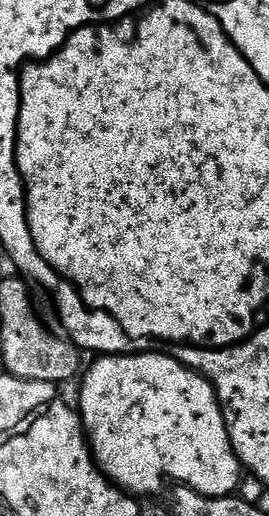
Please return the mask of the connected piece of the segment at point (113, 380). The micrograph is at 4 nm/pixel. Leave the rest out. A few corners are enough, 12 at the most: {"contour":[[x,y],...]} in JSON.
{"contour":[[161,353],[80,379],[99,471],[134,497],[209,499],[244,468],[218,395]]}

